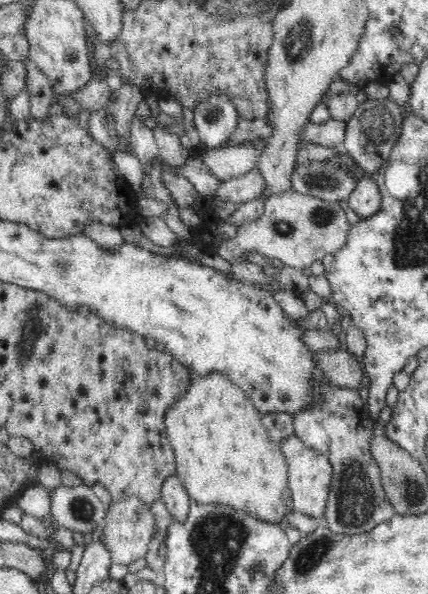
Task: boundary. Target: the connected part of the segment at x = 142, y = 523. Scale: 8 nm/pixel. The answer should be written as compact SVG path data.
M126 498L122 502L113 501L104 519L102 530L103 542L110 552L111 563L128 566L144 557L148 551L148 543L154 535L154 529L156 525L152 512L140 498Z

